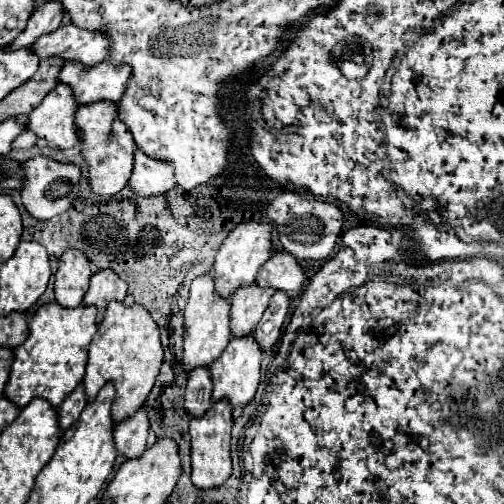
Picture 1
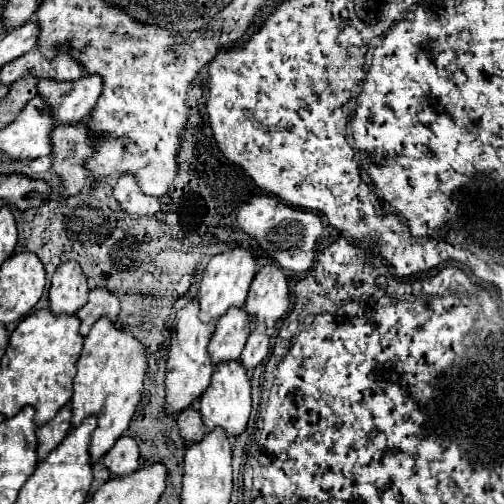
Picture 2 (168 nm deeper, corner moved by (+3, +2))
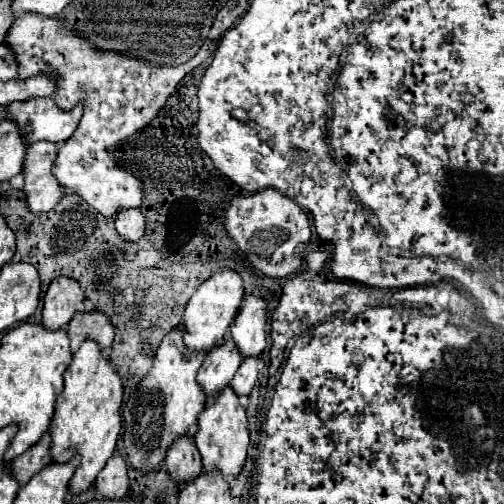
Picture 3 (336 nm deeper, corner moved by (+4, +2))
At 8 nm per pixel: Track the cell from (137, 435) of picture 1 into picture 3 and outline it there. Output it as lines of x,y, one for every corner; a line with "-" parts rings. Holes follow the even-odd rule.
114,454
108,464
104,466
104,470
98,474
96,478
96,490
100,494
100,498
104,500
120,500
128,494
128,470
126,470
126,462

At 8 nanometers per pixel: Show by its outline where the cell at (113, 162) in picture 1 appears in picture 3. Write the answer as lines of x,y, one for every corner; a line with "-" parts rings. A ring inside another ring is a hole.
36,142
28,146
24,156
24,200
30,212
48,212
62,198
62,186
52,176
58,146
50,142

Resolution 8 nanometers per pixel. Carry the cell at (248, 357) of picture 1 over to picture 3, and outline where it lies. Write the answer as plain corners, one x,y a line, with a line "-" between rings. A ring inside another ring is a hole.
232,388
220,392
220,396
204,408
204,412
198,418
198,432
194,436
194,442
202,456
204,474
218,470
226,478
236,478
242,472
248,448
248,418
244,406
240,404

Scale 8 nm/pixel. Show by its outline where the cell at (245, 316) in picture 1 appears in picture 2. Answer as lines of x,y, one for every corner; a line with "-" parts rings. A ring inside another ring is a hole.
229,308
221,320
217,320
215,334
209,342
209,354
213,364
223,360
235,360
241,356
243,346
251,334
253,320
249,320
249,312
241,308

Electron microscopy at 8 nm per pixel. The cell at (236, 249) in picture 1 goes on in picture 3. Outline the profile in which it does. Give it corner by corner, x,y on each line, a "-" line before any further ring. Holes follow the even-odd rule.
220,270
212,274
204,284
200,284
200,288
188,300
182,316
182,334
184,334
186,348
196,352
210,352
212,348
224,344
228,326
236,318
242,296
244,296
242,278
234,270

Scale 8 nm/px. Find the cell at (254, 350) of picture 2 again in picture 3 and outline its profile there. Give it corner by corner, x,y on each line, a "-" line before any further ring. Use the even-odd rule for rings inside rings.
244,358
234,380
232,380
232,390
238,394
238,398
242,396
250,396
254,384
256,384
256,378
258,378
258,360
260,358

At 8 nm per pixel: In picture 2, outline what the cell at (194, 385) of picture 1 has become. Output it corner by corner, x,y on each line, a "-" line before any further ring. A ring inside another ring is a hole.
193,406
181,410
181,414
177,416
177,422
179,422
181,438
185,440
185,444
199,442
203,438
203,434
207,432
207,428
203,426
203,420
201,420
199,410
195,410

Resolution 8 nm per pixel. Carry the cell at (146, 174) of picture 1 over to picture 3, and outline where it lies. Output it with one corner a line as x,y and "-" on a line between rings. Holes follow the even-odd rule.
130,208
124,212
118,212
116,216
116,230
118,234
126,240
126,242
136,242
144,236
144,228
146,228
146,218
142,216
142,212
138,208

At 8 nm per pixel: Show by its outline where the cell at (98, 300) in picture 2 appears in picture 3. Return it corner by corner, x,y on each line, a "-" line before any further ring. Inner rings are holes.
102,312
74,314
66,330
72,352
76,352
84,340
94,340
100,346
100,350
106,350
114,342
114,326

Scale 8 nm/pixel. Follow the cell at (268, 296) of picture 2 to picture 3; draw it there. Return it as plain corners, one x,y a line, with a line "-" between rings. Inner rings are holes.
260,296
244,298
228,332
242,358
260,356
266,348
266,300

